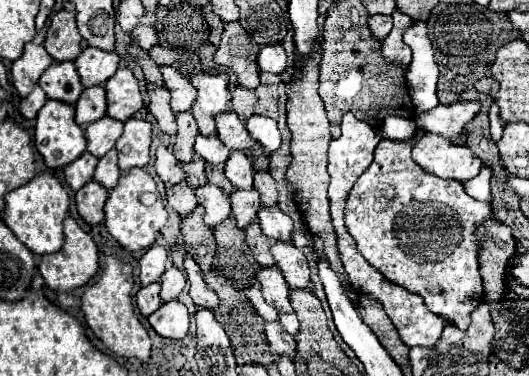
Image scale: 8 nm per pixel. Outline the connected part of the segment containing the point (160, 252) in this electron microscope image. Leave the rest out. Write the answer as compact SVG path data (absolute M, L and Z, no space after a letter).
M152 245L142 257L140 257L140 281L142 285L154 283L160 279L160 275L164 273L164 265L166 265L166 249L162 245Z

